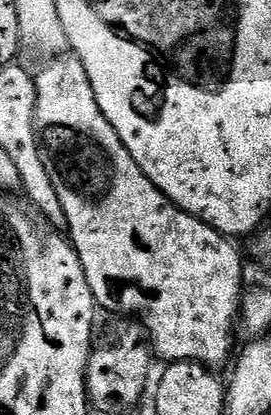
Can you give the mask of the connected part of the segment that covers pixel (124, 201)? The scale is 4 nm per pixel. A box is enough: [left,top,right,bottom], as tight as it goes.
[35,57,243,369]

